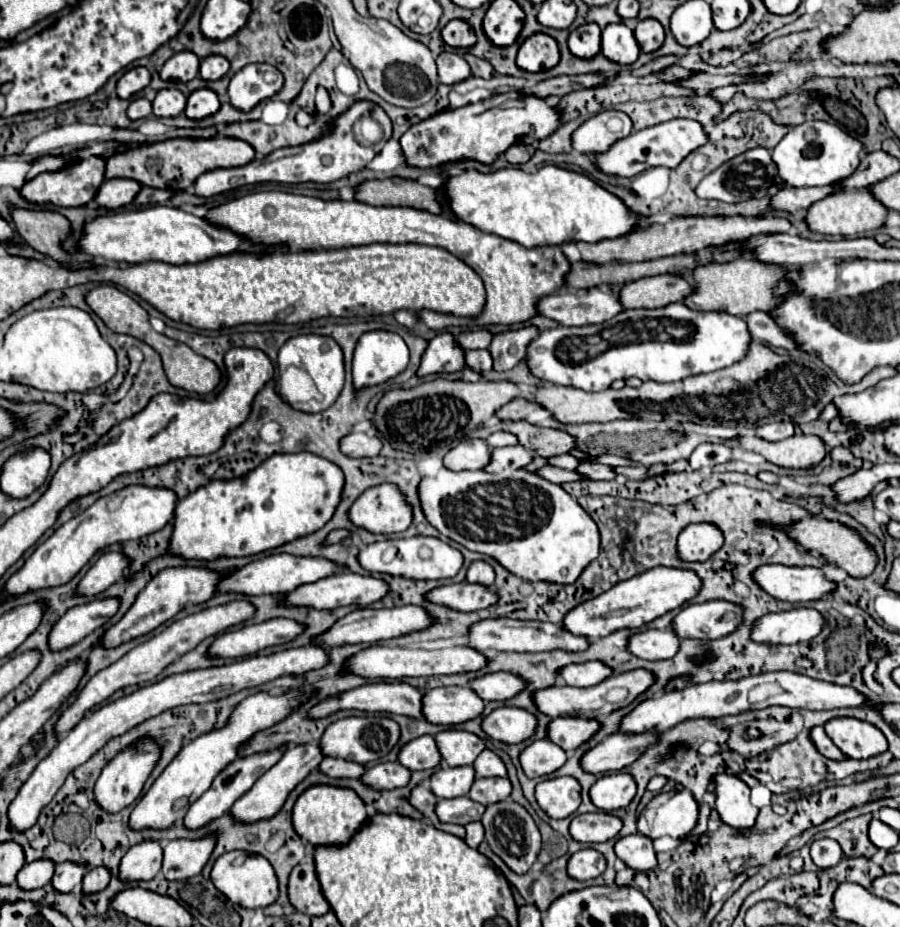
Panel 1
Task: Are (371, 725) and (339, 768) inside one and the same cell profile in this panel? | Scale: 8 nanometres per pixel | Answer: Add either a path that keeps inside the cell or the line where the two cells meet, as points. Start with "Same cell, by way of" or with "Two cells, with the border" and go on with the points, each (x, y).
Two cells, with the border (326, 757), (334, 756), (344, 758), (345, 760), (352, 760), (353, 762), (358, 762), (359, 764), (364, 764), (367, 766)

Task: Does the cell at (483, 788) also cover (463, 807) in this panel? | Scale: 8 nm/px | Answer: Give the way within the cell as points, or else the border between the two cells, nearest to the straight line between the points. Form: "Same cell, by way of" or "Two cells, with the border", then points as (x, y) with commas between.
Two cells, with the border (469, 795), (469, 798), (471, 798), (471, 800), (475, 800), (475, 802), (479, 802), (479, 804), (483, 804), (483, 806), (486, 807)

